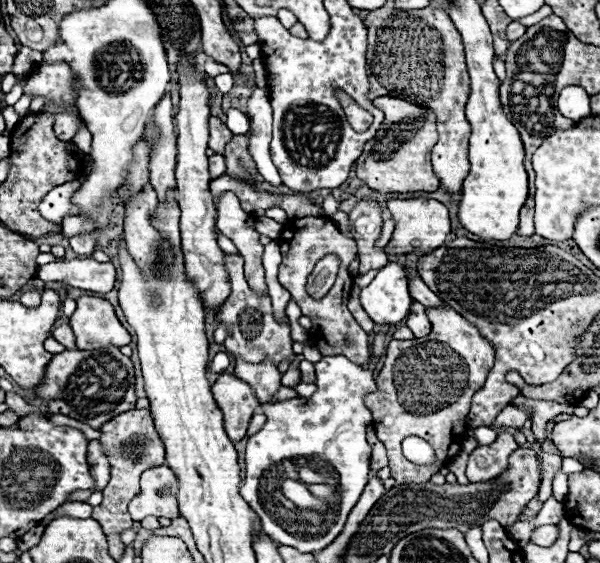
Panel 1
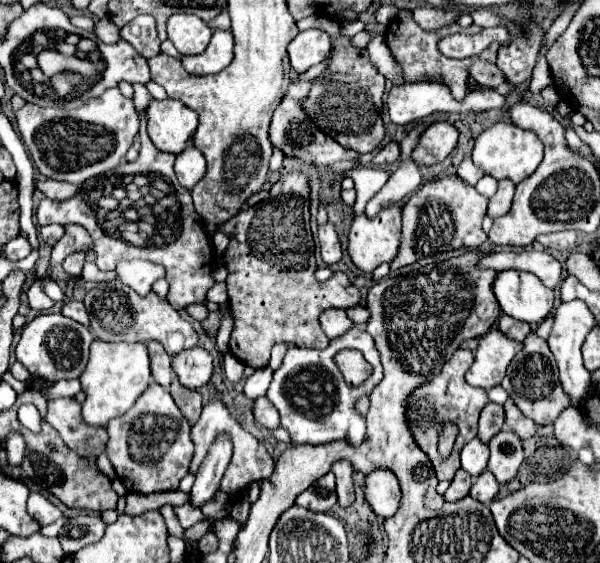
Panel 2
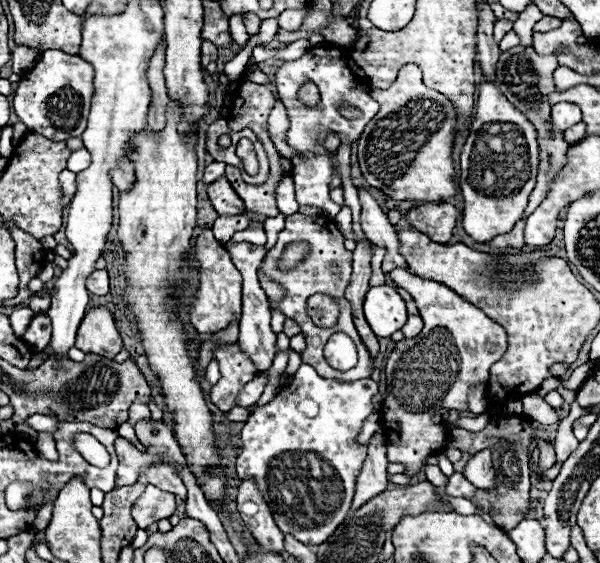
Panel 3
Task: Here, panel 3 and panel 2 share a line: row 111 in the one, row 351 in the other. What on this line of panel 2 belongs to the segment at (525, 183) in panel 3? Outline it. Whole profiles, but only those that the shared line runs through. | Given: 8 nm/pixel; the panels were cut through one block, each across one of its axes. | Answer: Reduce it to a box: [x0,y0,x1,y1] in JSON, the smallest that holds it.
[466,328,520,390]

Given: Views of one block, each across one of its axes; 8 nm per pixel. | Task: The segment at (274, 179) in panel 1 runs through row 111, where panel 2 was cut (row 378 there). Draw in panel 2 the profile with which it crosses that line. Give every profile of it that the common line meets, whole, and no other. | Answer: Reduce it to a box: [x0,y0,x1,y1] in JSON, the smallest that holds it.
[244,370,272,400]

